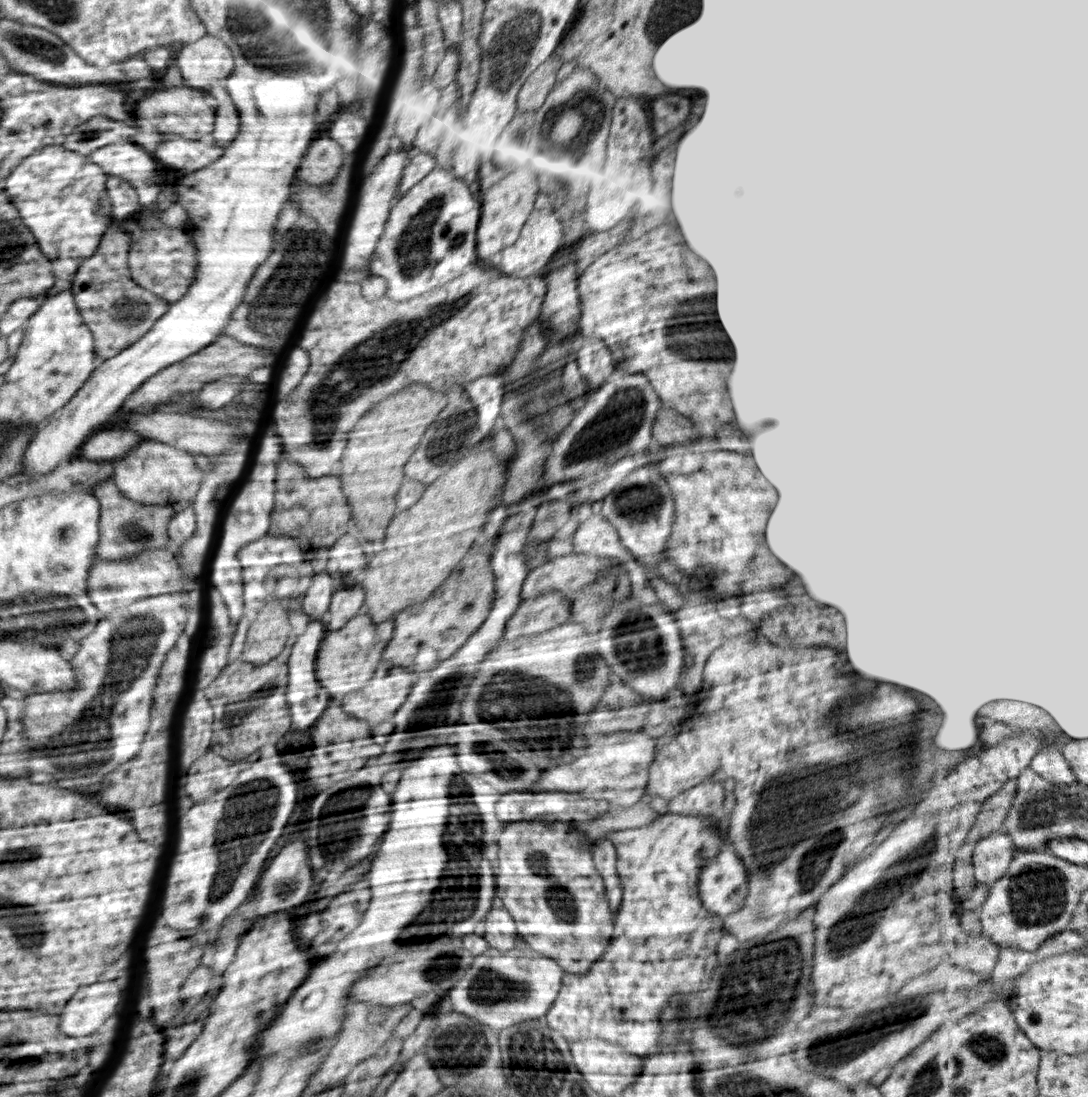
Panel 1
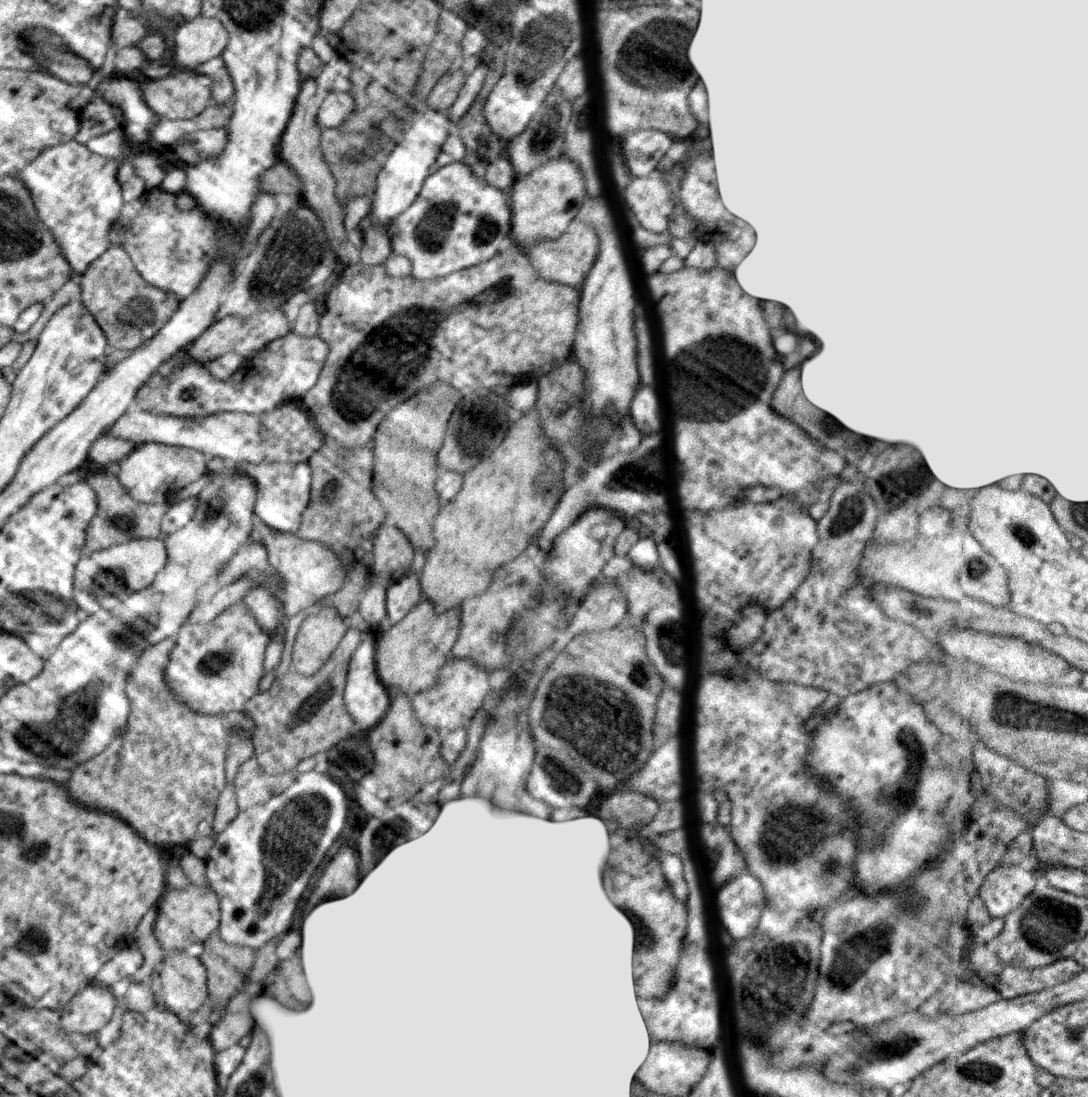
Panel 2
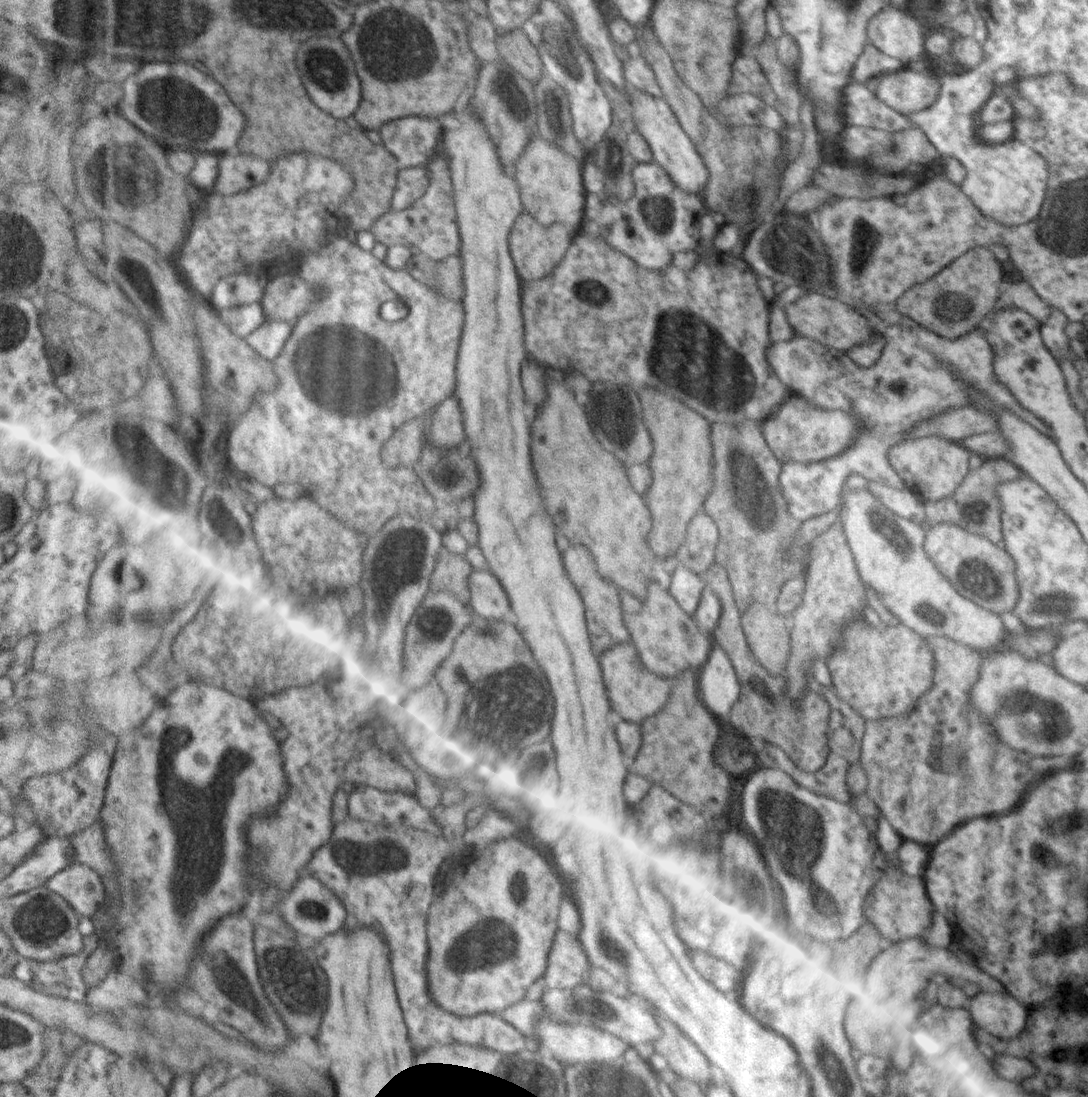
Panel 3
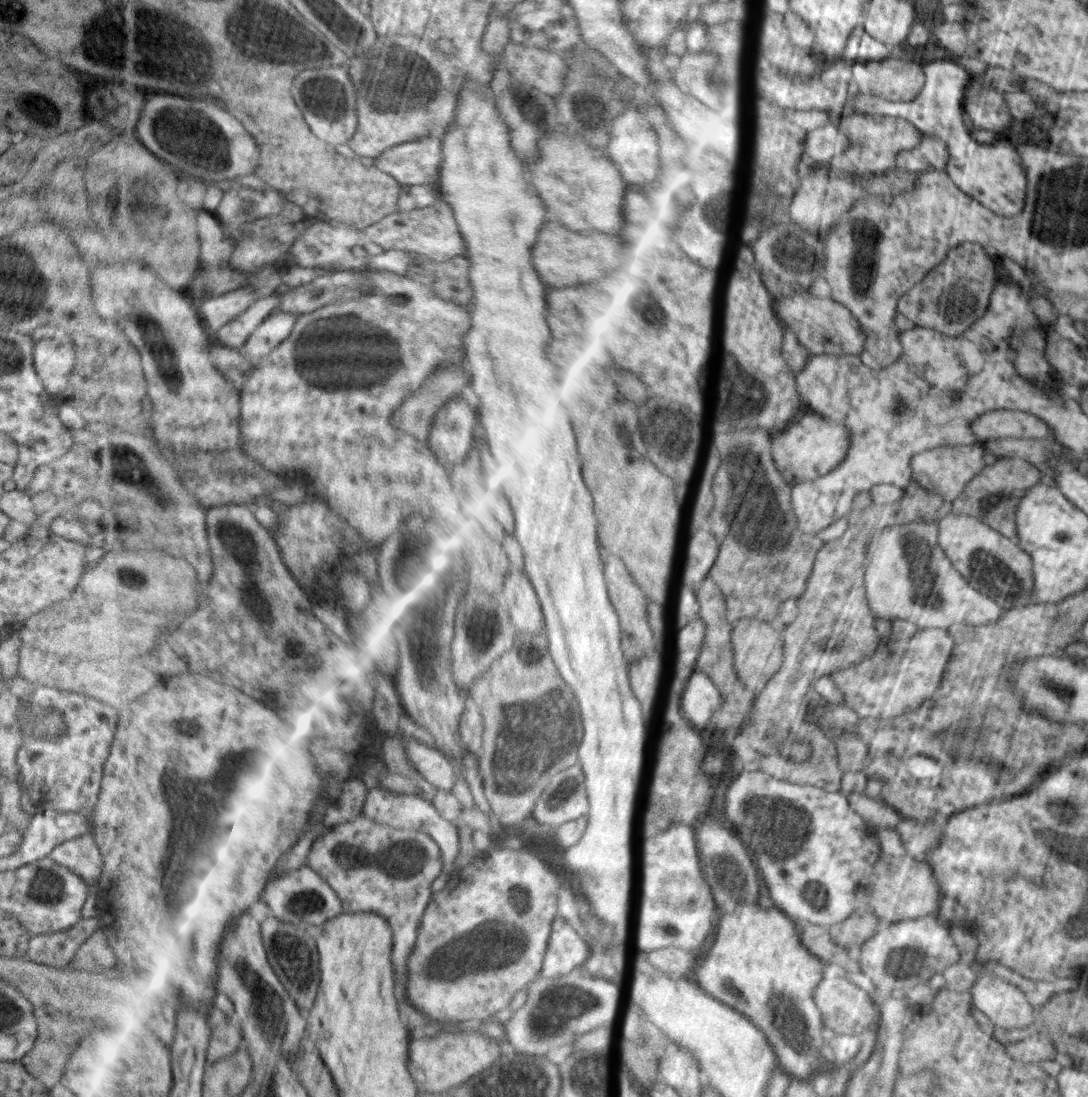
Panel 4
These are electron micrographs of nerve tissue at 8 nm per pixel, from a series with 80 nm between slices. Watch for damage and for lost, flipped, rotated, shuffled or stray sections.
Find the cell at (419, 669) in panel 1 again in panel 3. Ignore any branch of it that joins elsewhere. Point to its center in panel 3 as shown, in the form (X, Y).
(605, 611)

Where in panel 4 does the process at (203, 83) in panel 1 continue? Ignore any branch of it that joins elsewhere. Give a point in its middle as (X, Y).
(888, 19)

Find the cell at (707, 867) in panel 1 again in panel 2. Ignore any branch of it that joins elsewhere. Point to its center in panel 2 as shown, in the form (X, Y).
(737, 905)

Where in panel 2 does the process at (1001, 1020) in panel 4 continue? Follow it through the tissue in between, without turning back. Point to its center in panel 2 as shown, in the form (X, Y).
(93, 1009)

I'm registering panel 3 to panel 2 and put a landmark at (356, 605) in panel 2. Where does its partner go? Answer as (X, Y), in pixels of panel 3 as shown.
(730, 600)

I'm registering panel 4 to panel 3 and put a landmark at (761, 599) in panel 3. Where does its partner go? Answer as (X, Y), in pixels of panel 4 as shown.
(755, 614)

